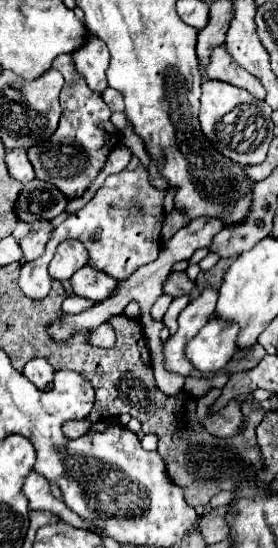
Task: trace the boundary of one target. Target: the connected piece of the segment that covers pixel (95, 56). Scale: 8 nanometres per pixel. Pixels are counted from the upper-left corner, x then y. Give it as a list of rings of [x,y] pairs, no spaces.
[[[88,35],[80,49],[72,53],[72,61],[76,65],[76,71],[86,79],[92,91],[102,93],[108,87],[106,69],[110,65],[110,55],[104,41],[100,41],[94,35]]]

